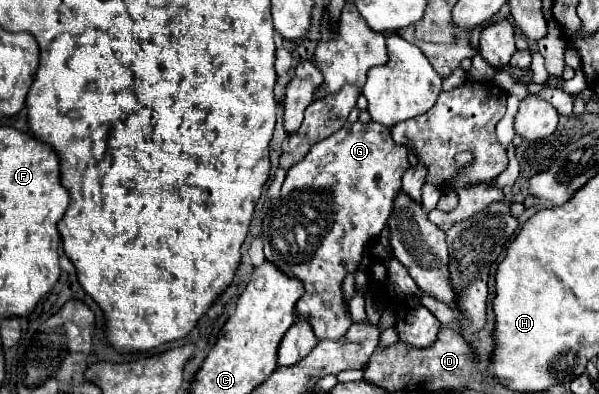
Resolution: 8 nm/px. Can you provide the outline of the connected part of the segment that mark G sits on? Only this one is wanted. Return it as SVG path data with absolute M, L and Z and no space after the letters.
M375 121L347 123L325 141L315 143L309 153L287 171L279 199L271 203L263 219L263 247L265 259L271 261L283 275L295 277L303 283L305 293L297 301L295 315L309 321L317 339L341 339L351 327L351 313L345 307L345 295L341 291L343 279L355 273L363 259L363 249L369 239L377 237L391 215L393 201L401 191L401 177L409 167L407 147L395 145L391 131Z

